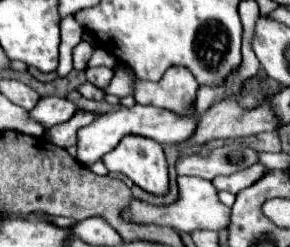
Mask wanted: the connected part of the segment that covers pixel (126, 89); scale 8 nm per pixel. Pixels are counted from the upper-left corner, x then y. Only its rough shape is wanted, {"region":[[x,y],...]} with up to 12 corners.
{"region":[[114,68],[116,78],[104,92],[118,98],[132,94],[136,76],[126,78],[126,72]]}

